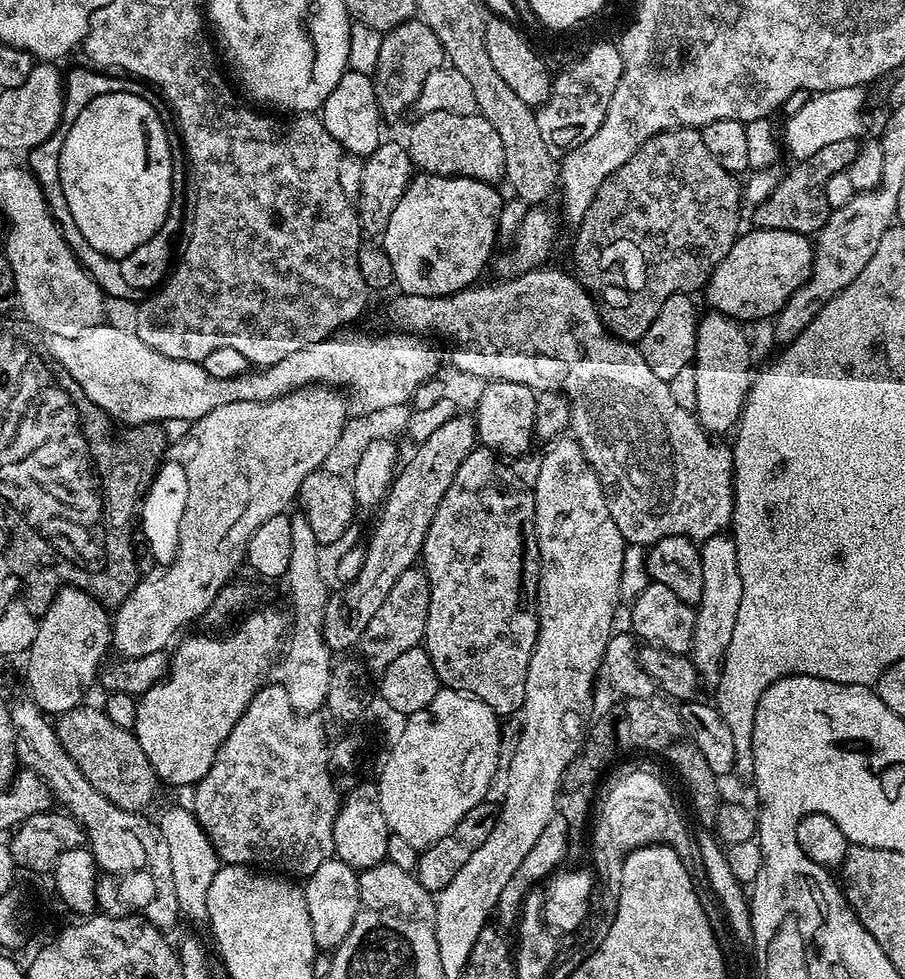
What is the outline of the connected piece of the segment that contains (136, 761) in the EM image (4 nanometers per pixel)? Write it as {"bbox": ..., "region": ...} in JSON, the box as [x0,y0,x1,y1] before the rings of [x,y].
{"bbox":[55,706,158,813],"region":[[[81,706],[69,712],[59,713],[55,721],[56,736],[64,748],[64,753],[74,760],[78,770],[114,806],[127,812],[143,813],[156,800],[158,781],[154,766],[146,758],[133,729],[123,729],[116,725],[103,707]]]}

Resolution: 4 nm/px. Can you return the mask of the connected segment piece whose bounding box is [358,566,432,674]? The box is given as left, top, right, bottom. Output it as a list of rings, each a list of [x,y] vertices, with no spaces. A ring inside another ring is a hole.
[[[413,566],[406,570],[394,582],[390,594],[382,601],[382,606],[378,606],[374,618],[370,618],[370,626],[366,626],[364,636],[358,645],[359,655],[365,665],[371,671],[379,674],[398,658],[398,654],[406,654],[406,650],[421,647],[424,631],[426,630],[426,618],[430,610],[430,590],[428,585],[428,574],[423,567]]]

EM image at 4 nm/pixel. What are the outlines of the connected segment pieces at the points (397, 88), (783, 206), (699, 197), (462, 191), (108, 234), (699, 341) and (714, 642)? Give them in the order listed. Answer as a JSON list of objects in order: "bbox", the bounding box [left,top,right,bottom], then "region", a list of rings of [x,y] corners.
[{"bbox":[374,18,446,121],"region":[[[413,18],[404,20],[380,36],[380,49],[376,55],[376,71],[374,83],[376,97],[380,107],[381,117],[385,121],[396,120],[407,108],[411,109],[416,103],[422,88],[422,82],[430,70],[445,67],[446,57],[442,42],[438,42],[438,34],[430,30],[423,20]]]},{"bbox":[751,139,857,237],"region":[[[855,139],[835,142],[823,147],[818,154],[793,163],[793,168],[777,179],[769,197],[751,209],[753,225],[766,230],[790,230],[807,237],[819,232],[830,211],[826,202],[826,182],[830,182],[834,174],[848,169],[850,162],[854,162],[857,147]]]},{"bbox":[572,128,742,342],"region":[[[672,128],[668,132],[660,132],[657,136],[651,136],[632,157],[626,162],[622,162],[622,166],[618,166],[618,170],[614,170],[614,174],[610,174],[610,178],[606,178],[606,182],[602,182],[602,186],[598,186],[598,190],[594,194],[594,202],[590,202],[590,206],[586,206],[586,214],[575,225],[576,245],[572,248],[572,256],[576,259],[575,275],[580,283],[592,293],[600,309],[600,318],[612,335],[629,342],[640,341],[646,334],[646,330],[650,330],[650,322],[654,322],[654,318],[658,318],[658,310],[662,310],[662,302],[666,302],[666,298],[670,298],[670,294],[675,292],[696,294],[699,288],[701,291],[707,285],[718,262],[722,262],[722,258],[726,258],[726,254],[730,254],[730,246],[734,246],[736,237],[742,232],[742,227],[740,228],[742,184],[740,180],[739,182],[736,180],[739,179],[733,173],[728,172],[726,166],[722,166],[722,162],[718,162],[718,158],[714,158],[714,154],[710,154],[710,150],[706,150],[706,142],[702,142],[697,129]]]},{"bbox":[382,174,500,296],"region":[[[427,174],[413,175],[412,181],[406,186],[398,206],[394,206],[394,214],[390,214],[390,222],[386,226],[382,237],[382,247],[387,256],[387,267],[390,269],[390,276],[396,279],[396,284],[401,293],[410,296],[452,296],[461,292],[463,288],[471,288],[481,279],[480,271],[488,264],[492,256],[492,247],[496,244],[496,219],[500,216],[500,192],[499,187],[487,184],[474,178],[465,176],[430,176]]]},{"bbox":[59,90,173,257],"region":[[[106,90],[99,98],[94,98],[90,102],[90,106],[86,106],[86,110],[82,110],[82,114],[78,114],[78,118],[74,118],[72,124],[67,125],[68,132],[59,141],[60,150],[60,181],[62,182],[62,194],[66,194],[66,202],[70,206],[70,215],[74,218],[78,230],[82,230],[86,242],[90,242],[90,246],[94,246],[94,250],[102,250],[102,254],[107,256],[122,257],[130,254],[130,250],[138,250],[138,246],[142,246],[142,242],[146,242],[155,234],[162,226],[162,222],[166,222],[168,211],[170,210],[170,198],[172,197],[172,155],[170,154],[170,146],[173,141],[164,135],[164,120],[160,116],[156,116],[156,112],[152,108],[148,108],[148,104],[144,100],[140,100],[140,96],[136,92],[112,92]]]},{"bbox":[694,310,751,436],"region":[[[712,310],[699,319],[696,328],[694,374],[694,414],[704,431],[719,436],[739,423],[744,401],[751,391],[750,344],[737,321]]]},{"bbox":[690,532,742,685],"region":[[[719,532],[699,545],[702,558],[702,598],[695,605],[696,622],[694,638],[690,649],[690,658],[700,672],[701,681],[705,685],[719,685],[720,670],[724,667],[726,646],[730,646],[730,638],[734,634],[734,622],[738,622],[738,606],[742,606],[742,574],[738,574],[738,550],[731,535]]]}]

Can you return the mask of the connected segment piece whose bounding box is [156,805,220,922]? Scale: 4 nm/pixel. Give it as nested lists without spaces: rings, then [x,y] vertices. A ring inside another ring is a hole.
[[[174,806],[163,812],[157,819],[157,828],[169,847],[170,870],[173,871],[175,894],[178,897],[181,913],[194,920],[205,921],[208,917],[206,899],[210,885],[220,867],[220,859],[213,850],[204,828],[197,821],[196,815],[189,807]]]

